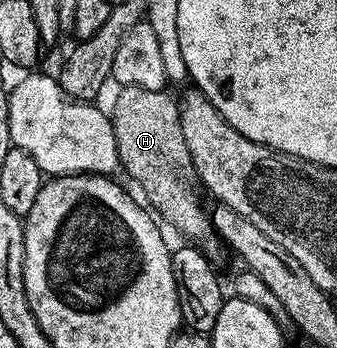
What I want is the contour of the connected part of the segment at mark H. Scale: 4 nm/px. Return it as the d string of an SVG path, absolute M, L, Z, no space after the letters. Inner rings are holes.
M127 86L118 89L116 92L118 94L117 99L113 102L113 110L111 109L111 121L113 123L115 140L117 141L121 170L124 173L129 173L145 189L145 194L149 197L150 202L148 202L148 205L156 211L159 218L159 213L161 213L162 219L160 218L160 221L166 227L168 227L167 225L174 226L185 237L182 239L192 240L194 243L201 244L205 237L214 233L213 223L210 211L201 207L201 198L193 191L193 182L195 186L193 161L187 152L187 144L183 140L181 121L179 120L180 107L178 99L174 95L172 98L168 89L152 90L151 88Z

